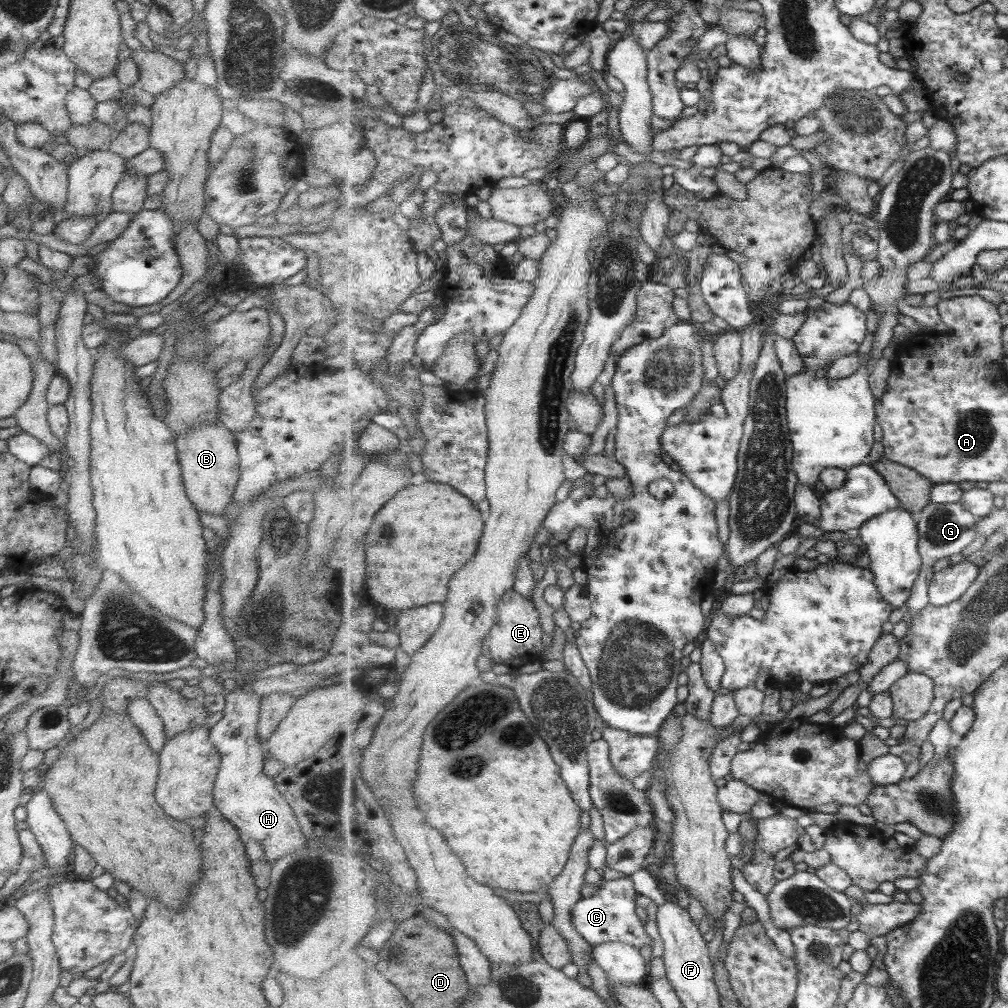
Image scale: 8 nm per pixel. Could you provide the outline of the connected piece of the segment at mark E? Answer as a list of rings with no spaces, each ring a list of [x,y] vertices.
[[[515,589],[508,590],[498,602],[498,624],[495,624],[482,642],[482,654],[494,663],[505,664],[518,669],[525,664],[542,661],[545,650],[543,628],[539,620],[539,610],[531,599],[519,594]]]

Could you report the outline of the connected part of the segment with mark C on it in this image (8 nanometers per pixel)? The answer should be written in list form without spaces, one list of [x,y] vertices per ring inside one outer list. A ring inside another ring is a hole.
[[[631,877],[604,880],[597,883],[597,893],[582,898],[572,910],[572,923],[579,934],[593,946],[609,941],[624,942],[639,947],[654,946],[654,939],[647,934],[646,928],[637,916],[635,897],[637,890]]]

